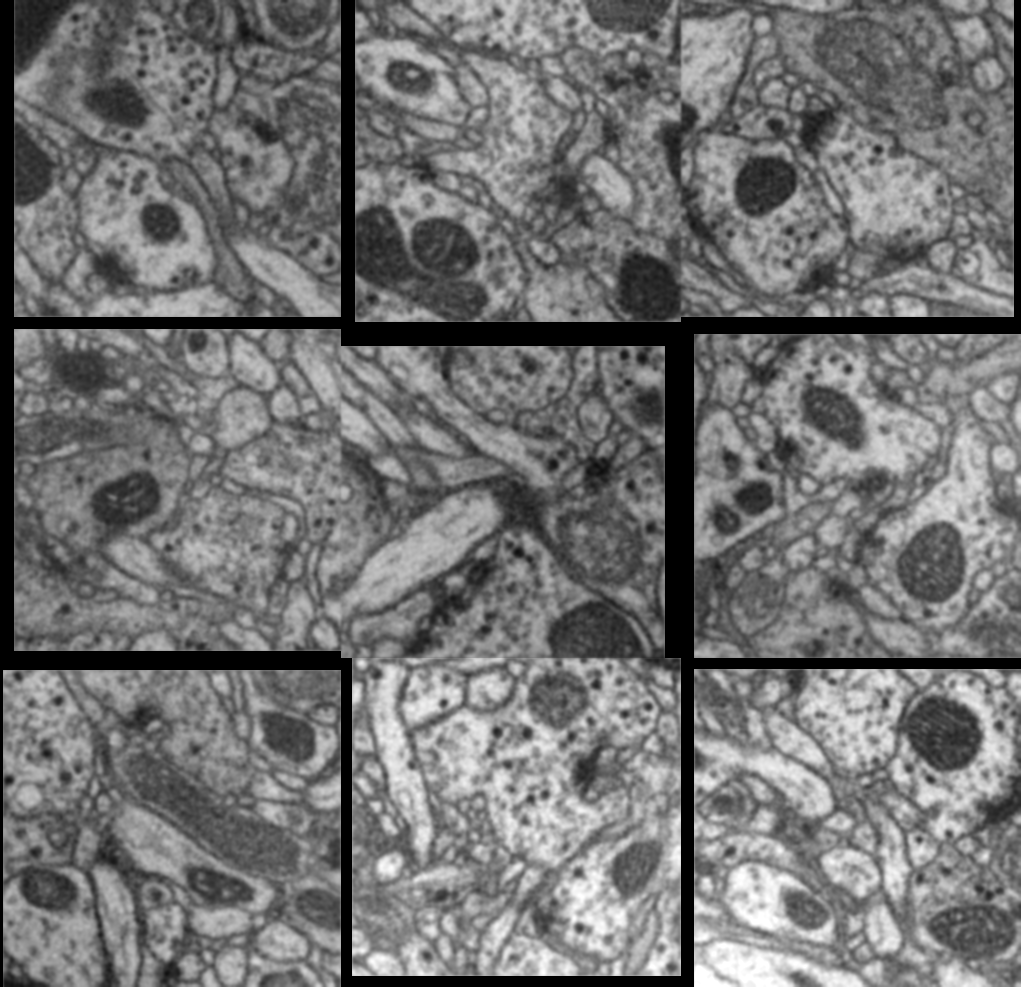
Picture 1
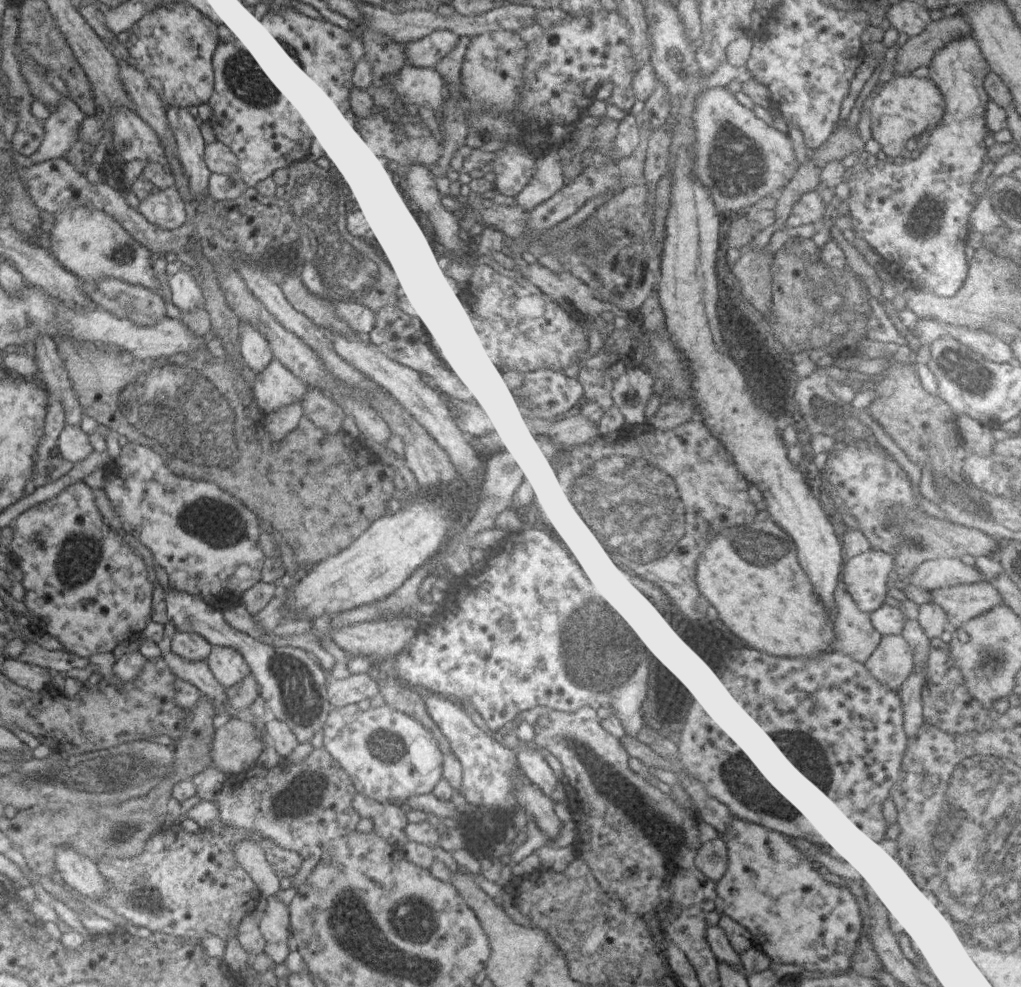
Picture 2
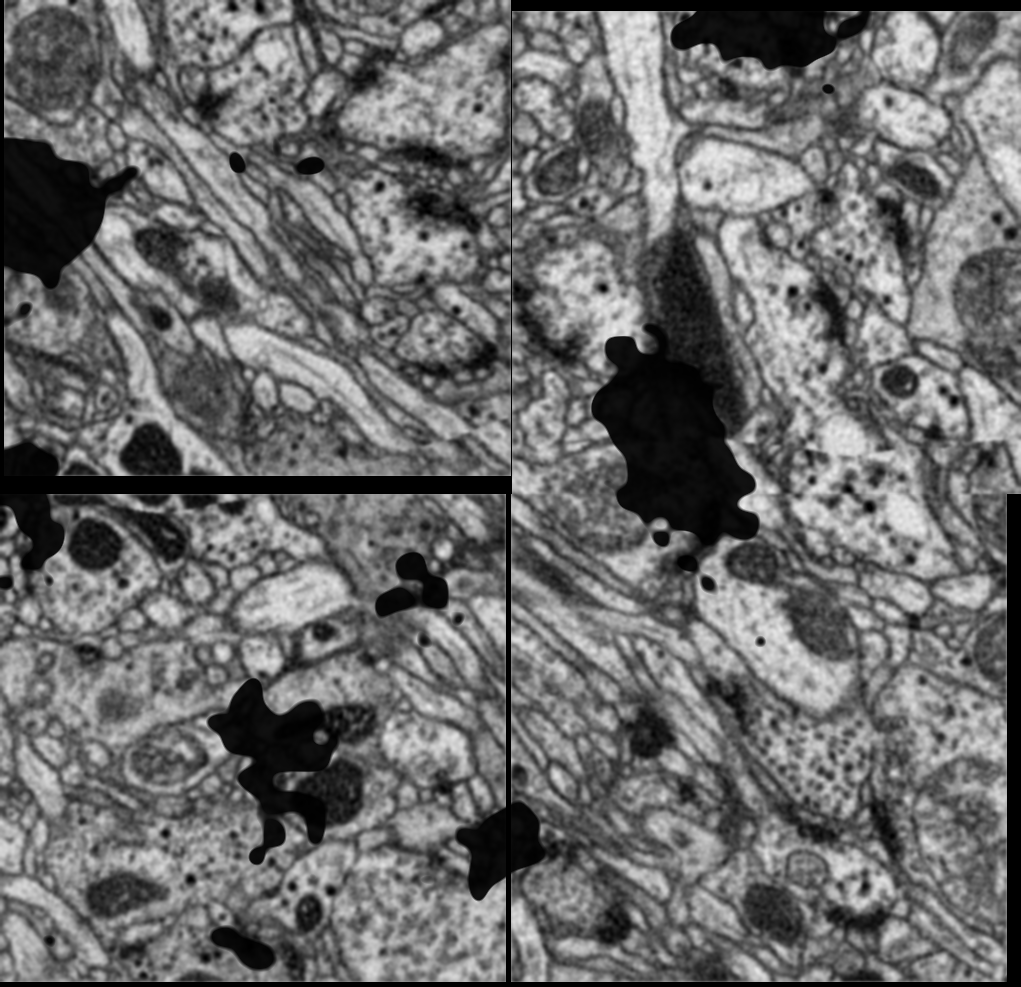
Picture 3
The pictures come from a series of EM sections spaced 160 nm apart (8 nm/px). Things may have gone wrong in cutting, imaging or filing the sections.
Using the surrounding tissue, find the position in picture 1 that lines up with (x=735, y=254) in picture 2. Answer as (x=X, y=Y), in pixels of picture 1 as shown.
(x=736, y=589)

